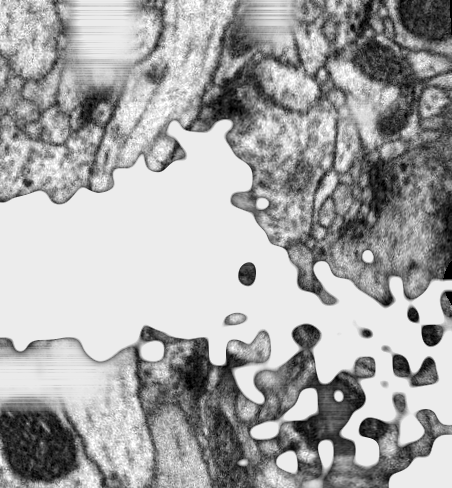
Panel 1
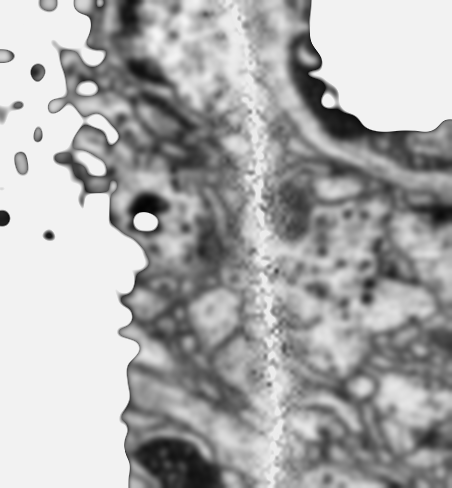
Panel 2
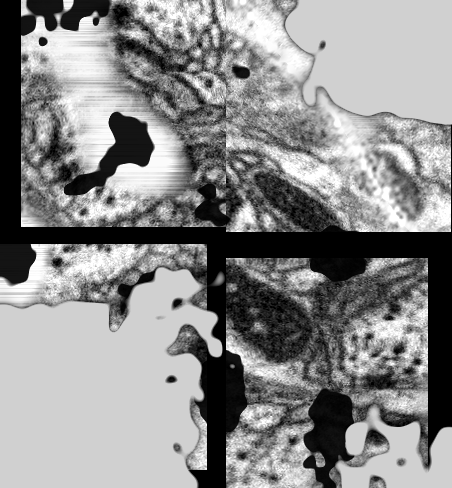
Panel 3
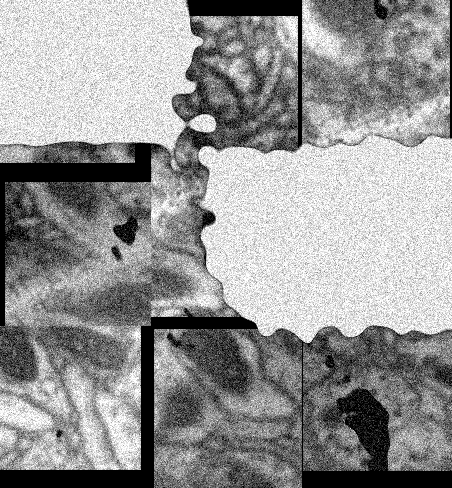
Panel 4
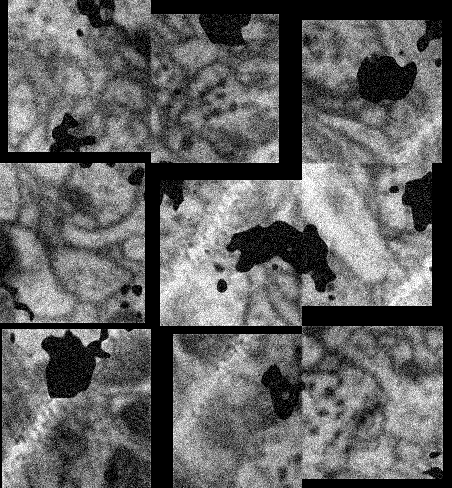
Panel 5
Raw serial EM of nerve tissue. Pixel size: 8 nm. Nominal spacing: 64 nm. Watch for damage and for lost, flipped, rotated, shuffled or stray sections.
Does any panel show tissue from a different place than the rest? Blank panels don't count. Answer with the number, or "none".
1

